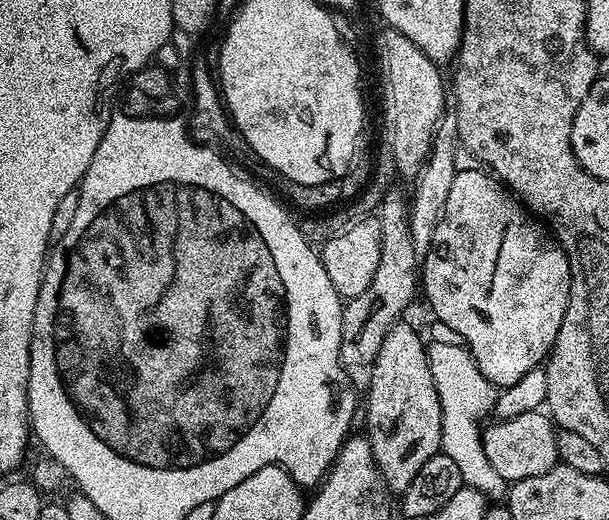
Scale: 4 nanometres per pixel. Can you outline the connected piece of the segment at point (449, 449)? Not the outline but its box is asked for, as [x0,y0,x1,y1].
[427,340,510,502]

